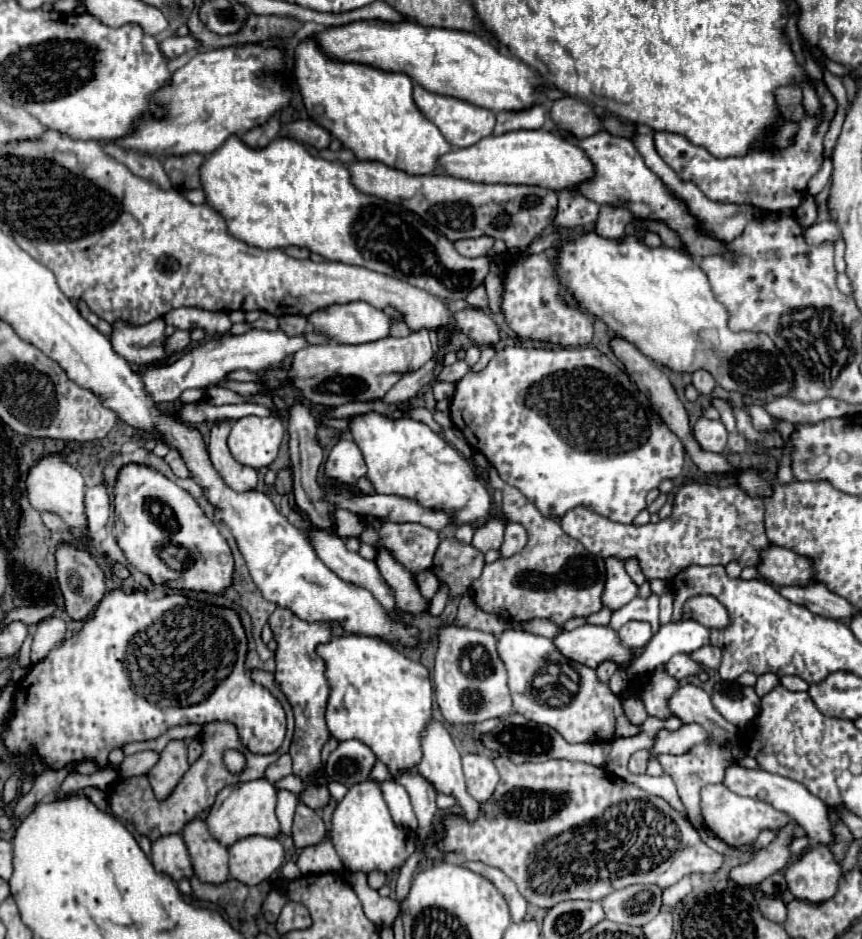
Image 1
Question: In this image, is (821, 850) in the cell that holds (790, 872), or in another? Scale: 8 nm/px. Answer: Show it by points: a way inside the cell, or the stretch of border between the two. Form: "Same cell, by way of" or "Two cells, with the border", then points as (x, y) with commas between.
Same cell, by way of (806, 863)

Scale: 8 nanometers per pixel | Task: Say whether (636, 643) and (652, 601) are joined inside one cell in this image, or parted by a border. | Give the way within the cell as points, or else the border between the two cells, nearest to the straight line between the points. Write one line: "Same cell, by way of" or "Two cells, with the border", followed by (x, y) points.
Two cells, with the border (618, 631), (625, 623), (637, 620), (650, 623), (654, 632)

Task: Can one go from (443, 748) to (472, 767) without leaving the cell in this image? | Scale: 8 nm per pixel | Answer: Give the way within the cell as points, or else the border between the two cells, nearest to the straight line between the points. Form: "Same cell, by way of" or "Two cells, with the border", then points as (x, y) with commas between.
Two cells, with the border (463, 755), (462, 768), (467, 793), (480, 804)

